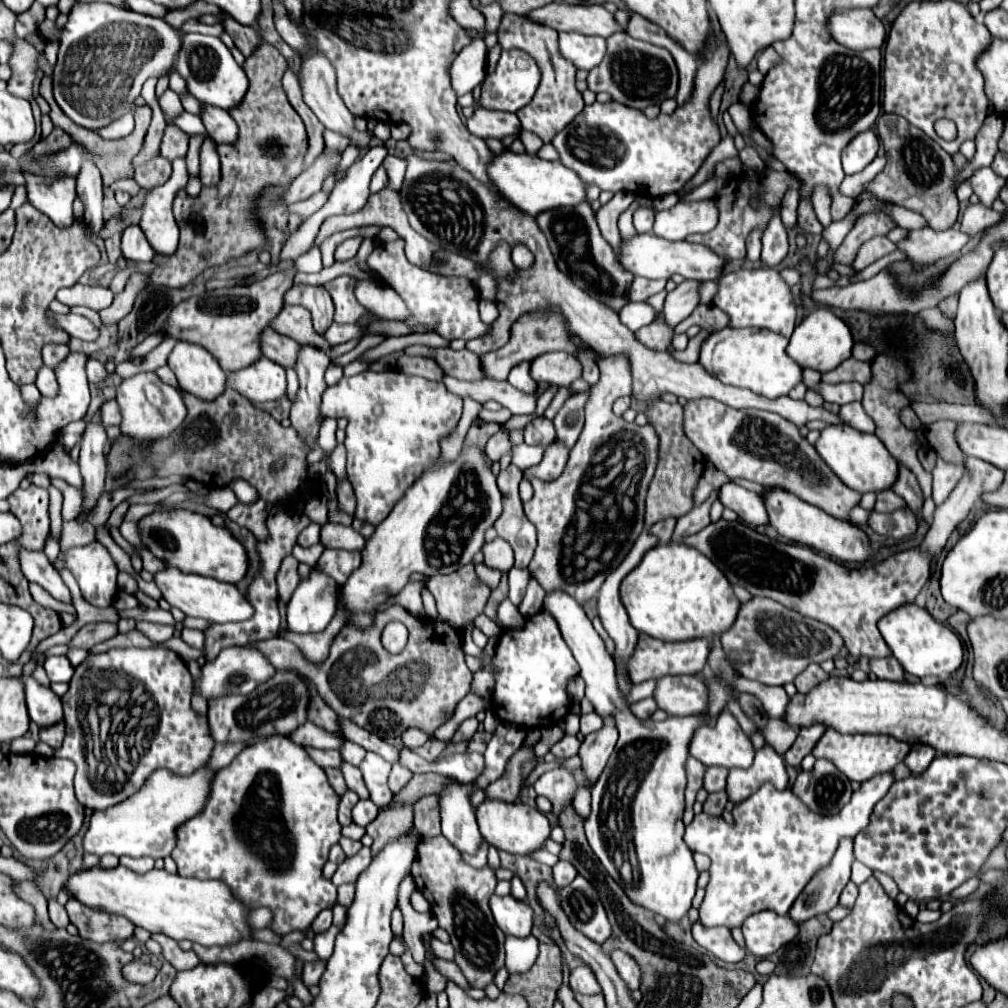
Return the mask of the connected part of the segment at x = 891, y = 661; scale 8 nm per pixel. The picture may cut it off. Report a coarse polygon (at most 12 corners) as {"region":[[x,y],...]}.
{"region":[[894,657],[872,659],[878,679],[906,681]]}

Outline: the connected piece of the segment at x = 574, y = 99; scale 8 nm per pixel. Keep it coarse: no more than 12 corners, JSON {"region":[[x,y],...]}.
{"region":[[506,13],[504,49],[520,49],[542,71],[534,99],[516,115],[552,143],[584,109],[576,67],[558,33]]}

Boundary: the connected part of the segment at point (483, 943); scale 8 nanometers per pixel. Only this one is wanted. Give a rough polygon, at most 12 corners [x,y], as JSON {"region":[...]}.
{"region":[[442,835],[422,839],[412,877],[470,987],[504,967],[490,867]]}

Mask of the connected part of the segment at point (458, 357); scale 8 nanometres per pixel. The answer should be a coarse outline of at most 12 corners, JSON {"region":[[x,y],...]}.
{"region":[[412,345],[406,355],[432,357],[446,375],[462,381],[484,377],[480,357],[468,349]]}

